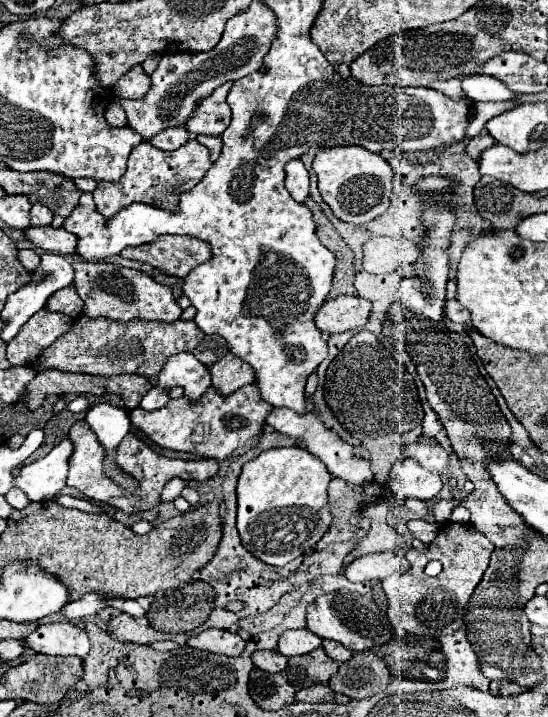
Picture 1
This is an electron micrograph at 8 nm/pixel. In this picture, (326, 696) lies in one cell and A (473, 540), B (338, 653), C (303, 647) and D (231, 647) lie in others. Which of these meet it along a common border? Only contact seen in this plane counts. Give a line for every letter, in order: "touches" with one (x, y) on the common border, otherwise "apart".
A: apart
B: apart
C: apart
D: apart

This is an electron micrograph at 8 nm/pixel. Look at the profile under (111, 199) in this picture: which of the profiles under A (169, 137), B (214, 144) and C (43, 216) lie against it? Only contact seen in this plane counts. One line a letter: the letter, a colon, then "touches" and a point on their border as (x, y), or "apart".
A: touches (165, 150)
B: touches (207, 148)
C: apart

